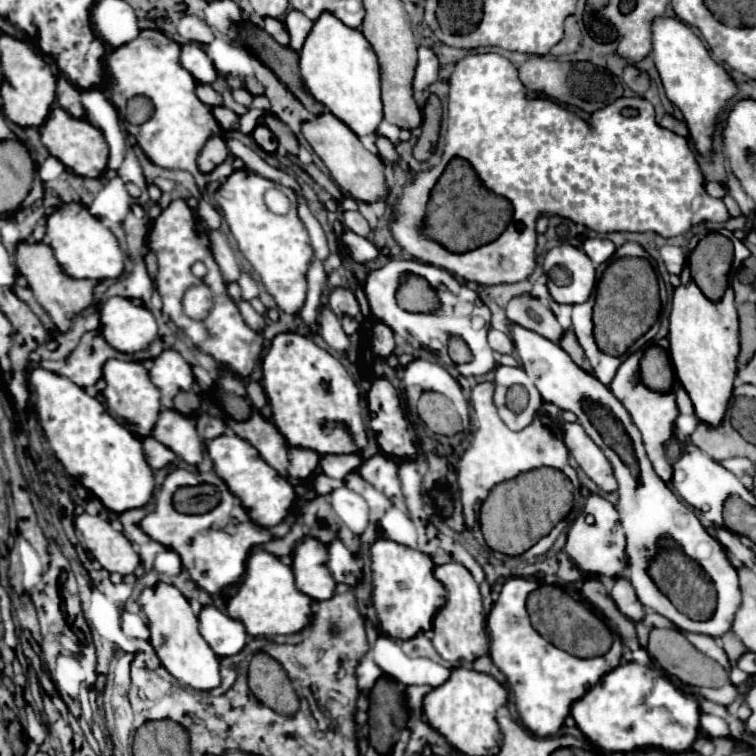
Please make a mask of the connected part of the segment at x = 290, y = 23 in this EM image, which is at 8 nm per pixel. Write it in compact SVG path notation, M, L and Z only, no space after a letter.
M292 9L292 11L288 11L288 17L286 17L284 25L286 25L288 33L290 33L290 47L294 51L300 51L304 41L306 41L306 37L310 35L314 23L308 21L308 17L304 17L304 13Z

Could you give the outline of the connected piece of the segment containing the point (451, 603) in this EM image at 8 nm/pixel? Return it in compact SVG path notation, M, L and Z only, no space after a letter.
M460 563L440 565L440 567L436 567L434 575L446 589L446 605L444 605L444 609L438 611L438 615L434 619L432 645L436 647L436 651L440 653L440 657L444 661L472 663L488 651L486 619L484 619L484 611L482 611L480 589L478 589L474 577L468 573L468 569L464 569Z

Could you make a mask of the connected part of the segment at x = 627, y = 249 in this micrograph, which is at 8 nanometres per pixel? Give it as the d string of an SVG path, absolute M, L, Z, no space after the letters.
M630 241L630 243L624 243L622 247L616 249L612 260L618 261L618 259L622 259L622 257L648 257L648 253L646 253L638 243L632 243L632 241Z

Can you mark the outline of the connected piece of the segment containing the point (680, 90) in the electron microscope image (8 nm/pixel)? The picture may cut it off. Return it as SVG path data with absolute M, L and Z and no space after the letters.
M662 15L654 17L650 21L650 31L652 31L652 59L654 59L654 65L656 65L658 75L662 79L662 87L666 91L666 97L670 99L672 105L676 105L682 111L682 115L686 119L686 125L690 129L690 135L692 135L692 139L696 139L698 151L704 153L704 155L710 155L712 127L718 123L718 115L724 109L724 105L728 103L728 99L736 93L736 85L730 79L730 75L712 59L710 51L704 47L704 43L680 19L676 19L676 17L662 17Z

